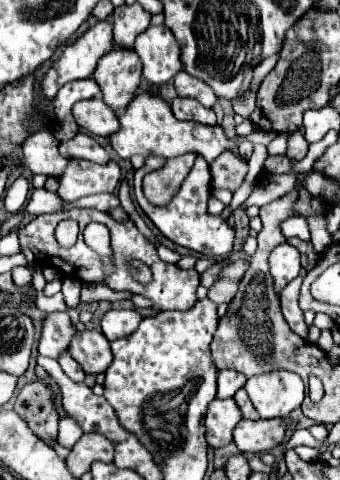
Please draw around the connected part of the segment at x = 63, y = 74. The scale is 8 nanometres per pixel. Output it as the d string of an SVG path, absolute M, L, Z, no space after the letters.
M98 21L84 35L80 35L76 39L76 43L68 45L64 49L62 57L46 73L46 77L42 81L44 97L52 99L56 95L56 91L68 81L76 81L80 77L92 77L98 59L102 55L106 55L112 47L114 47L112 23Z

